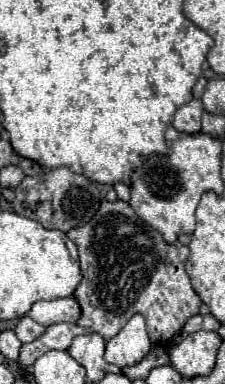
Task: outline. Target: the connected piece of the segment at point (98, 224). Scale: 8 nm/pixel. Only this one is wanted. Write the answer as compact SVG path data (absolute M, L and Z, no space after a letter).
M104 199L96 215L84 227L72 229L68 237L78 245L80 251L80 267L84 277L74 295L78 295L82 317L74 325L50 325L40 339L22 345L22 367L30 367L40 355L50 349L66 351L76 333L98 333L104 339L110 339L136 313L142 313L146 317L152 343L170 341L190 317L198 315L202 301L192 289L190 277L184 271L190 249L178 241L166 243L162 233L140 221L126 201L118 199L110 203Z

